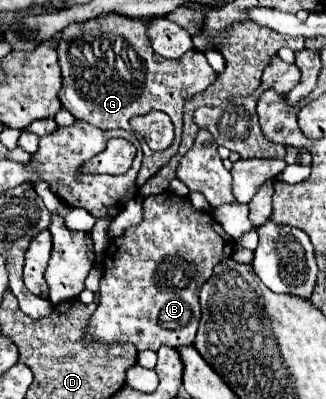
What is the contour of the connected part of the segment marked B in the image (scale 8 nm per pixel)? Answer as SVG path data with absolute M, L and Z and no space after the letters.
M174 193L146 197L142 223L132 229L126 229L122 237L112 239L104 253L102 261L104 273L100 279L100 305L88 321L84 333L86 345L108 347L132 343L138 351L144 349L158 351L162 345L168 347L192 345L202 315L198 293L202 285L210 279L210 273L214 273L214 267L230 259L232 251L234 239L220 227L220 223L214 221L212 215L196 211L190 205L188 197L178 197Z

